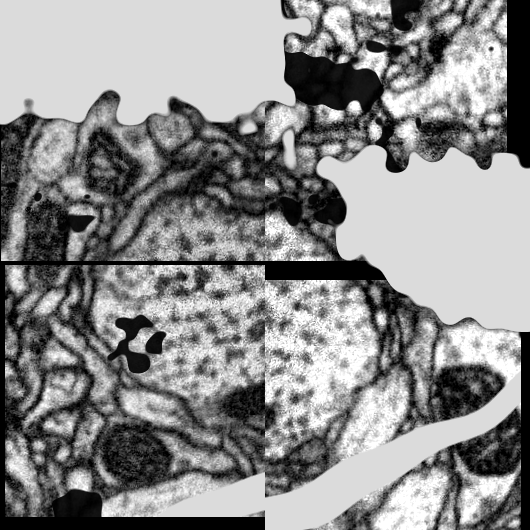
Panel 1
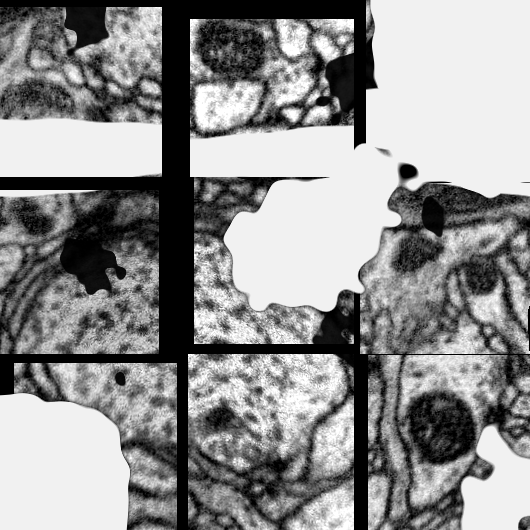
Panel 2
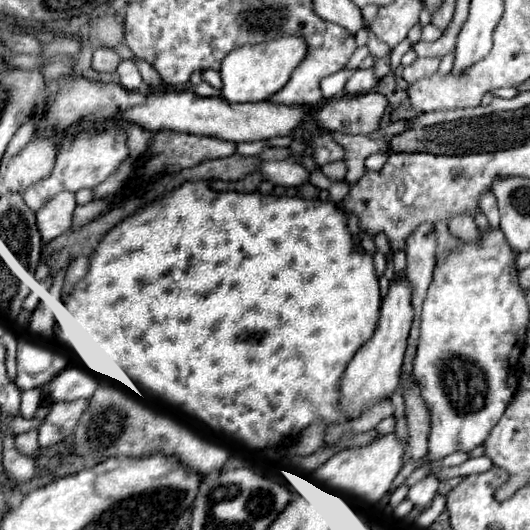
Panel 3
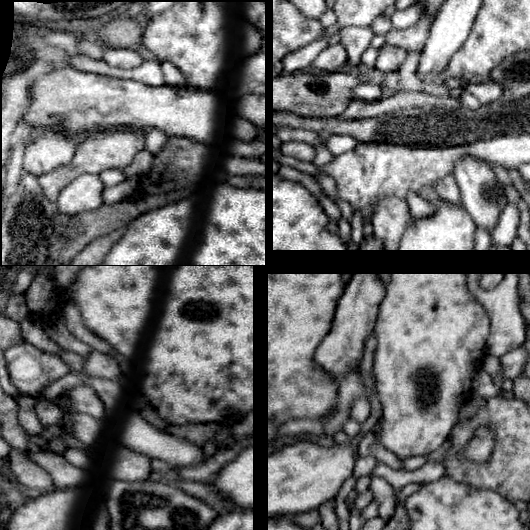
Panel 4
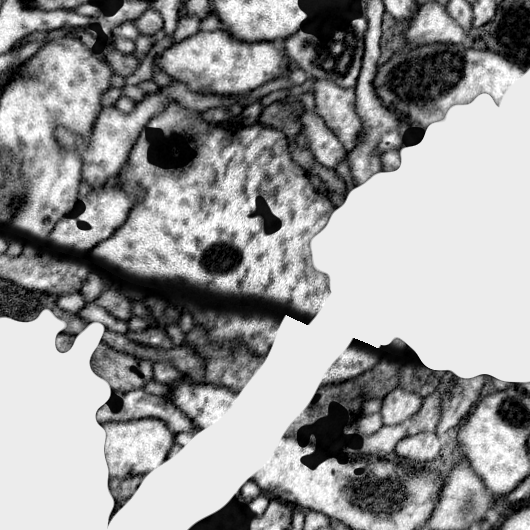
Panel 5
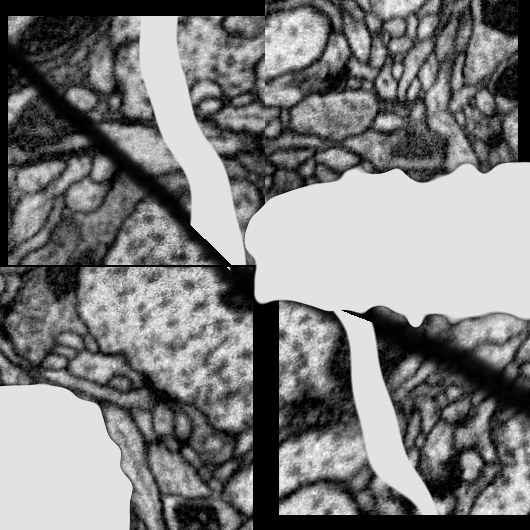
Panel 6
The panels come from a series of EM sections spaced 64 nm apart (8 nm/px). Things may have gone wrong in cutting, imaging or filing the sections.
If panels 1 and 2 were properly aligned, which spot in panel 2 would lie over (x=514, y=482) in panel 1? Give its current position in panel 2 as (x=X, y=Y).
(x=469, y=468)

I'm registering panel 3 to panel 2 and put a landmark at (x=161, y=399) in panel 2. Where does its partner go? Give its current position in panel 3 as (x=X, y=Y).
(x=173, y=377)

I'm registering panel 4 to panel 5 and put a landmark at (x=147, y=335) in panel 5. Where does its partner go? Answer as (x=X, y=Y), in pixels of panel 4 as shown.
(x=252, y=153)

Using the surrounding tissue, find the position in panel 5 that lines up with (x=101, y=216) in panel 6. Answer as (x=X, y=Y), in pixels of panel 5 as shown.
(x=387, y=380)

